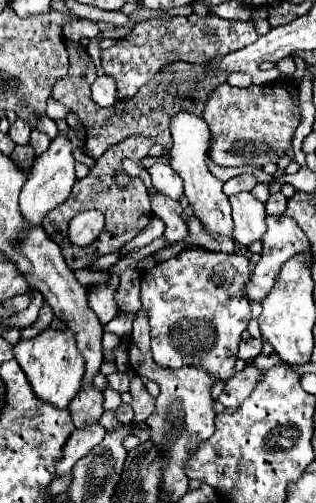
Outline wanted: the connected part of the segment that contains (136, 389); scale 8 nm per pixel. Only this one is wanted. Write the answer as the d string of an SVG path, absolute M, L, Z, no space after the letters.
M129 371L129 377L131 377L131 389L129 389L129 393L131 393L131 397L133 397L131 407L133 407L133 411L135 411L133 423L143 423L143 421L149 417L149 411L153 411L155 399L147 393L145 385L141 383L141 379L139 379L133 371Z

